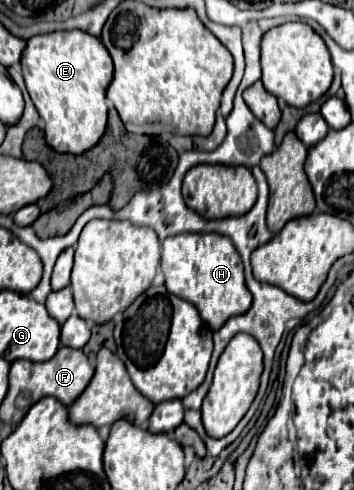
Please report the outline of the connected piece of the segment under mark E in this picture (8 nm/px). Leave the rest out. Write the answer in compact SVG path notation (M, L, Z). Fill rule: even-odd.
M83 30L39 34L27 40L21 58L29 96L45 120L45 140L57 152L83 154L107 128L105 92L113 78L113 60L99 38Z

